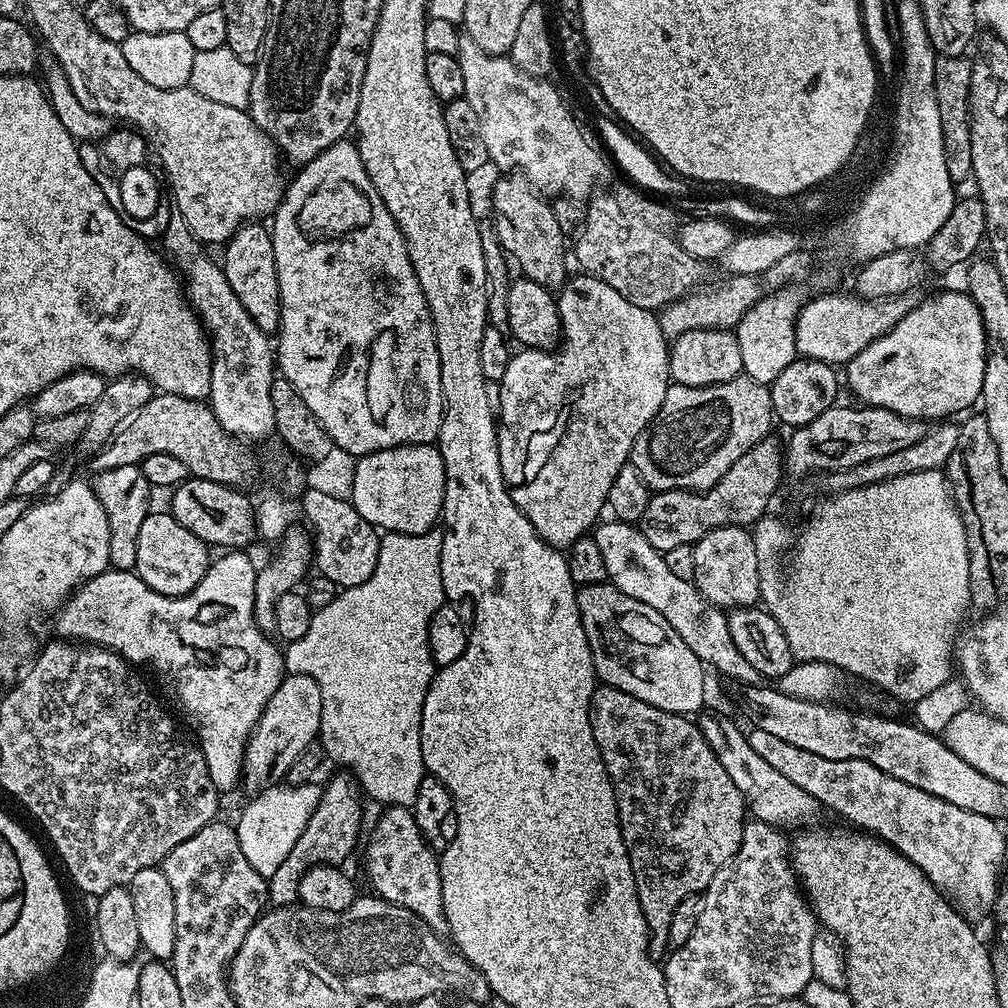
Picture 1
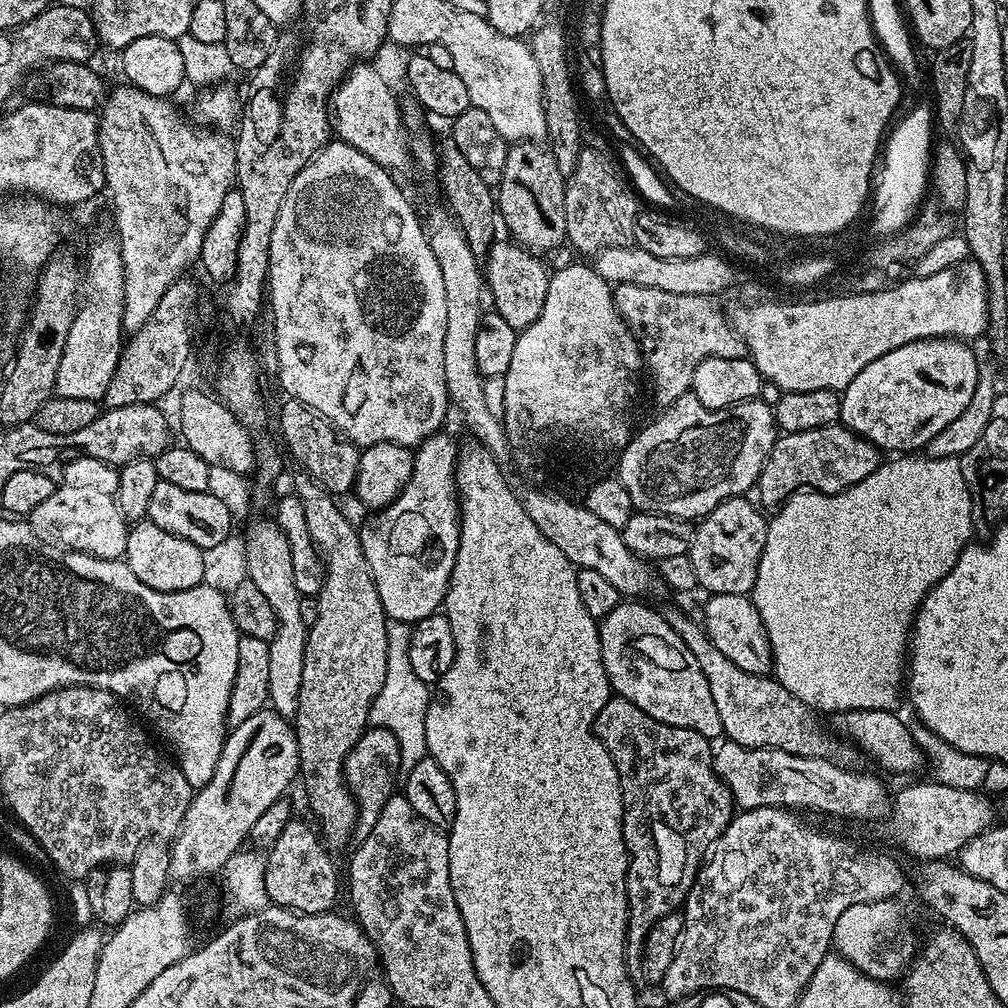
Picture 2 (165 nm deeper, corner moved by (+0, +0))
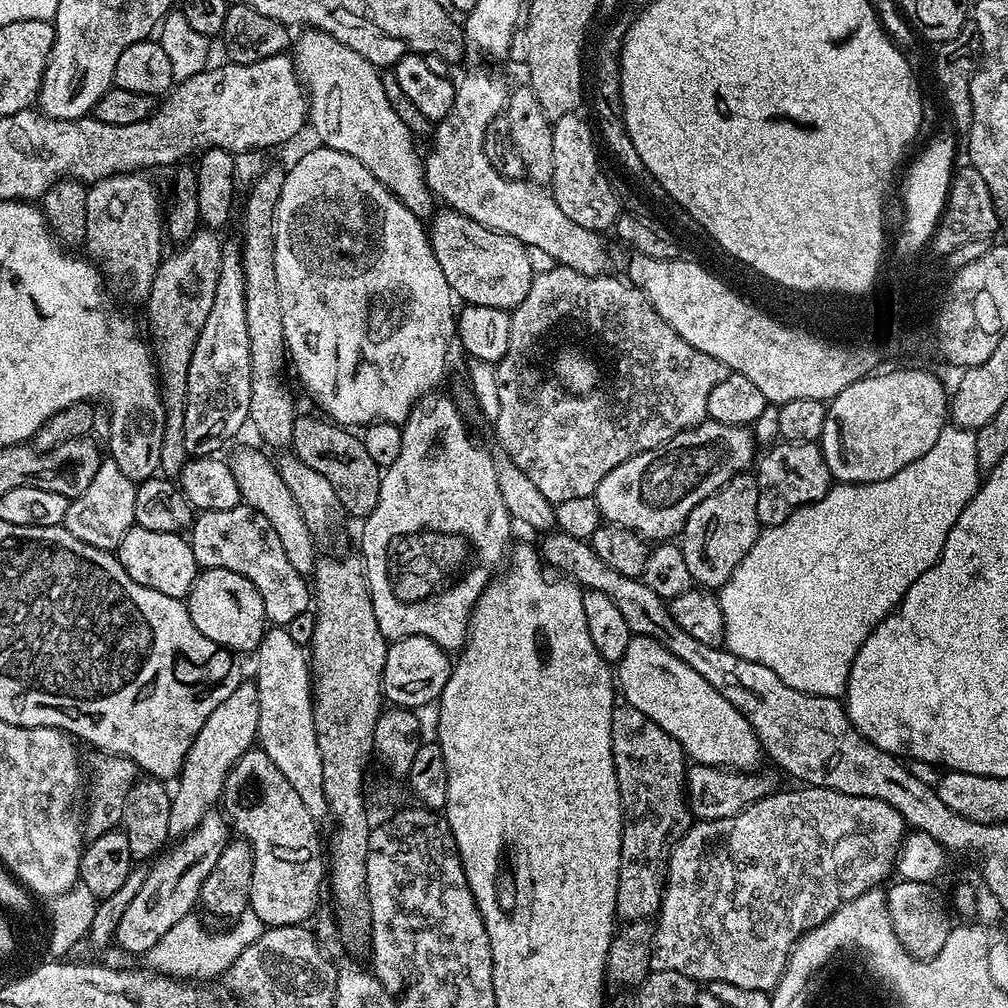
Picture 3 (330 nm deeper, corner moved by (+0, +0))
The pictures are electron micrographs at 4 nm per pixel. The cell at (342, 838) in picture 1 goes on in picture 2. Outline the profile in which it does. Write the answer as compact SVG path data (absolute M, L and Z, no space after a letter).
M369 726L364 729L363 734L354 742L350 754L346 754L344 763L344 780L353 798L356 799L357 813L354 836L357 841L366 838L370 830L374 830L374 822L378 822L378 814L382 814L382 806L397 791L398 776L396 772L401 771L400 747L398 738L390 734L390 730Z

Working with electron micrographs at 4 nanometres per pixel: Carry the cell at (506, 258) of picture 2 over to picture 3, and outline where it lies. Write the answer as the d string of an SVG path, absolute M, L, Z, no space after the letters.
M451 210L437 211L431 217L426 231L432 241L432 253L446 274L446 282L452 288L452 295L464 304L494 306L511 310L526 298L530 290L533 273L527 250L518 238L510 238L501 232L490 230L470 218Z

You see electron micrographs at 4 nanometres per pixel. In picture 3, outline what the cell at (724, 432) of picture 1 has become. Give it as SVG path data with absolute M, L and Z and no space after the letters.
M707 419L696 428L679 432L661 448L646 450L622 462L622 466L614 466L596 487L601 517L609 524L637 532L649 542L668 542L679 537L690 510L698 502L710 498L730 478L749 471L758 456L752 431L748 426L726 426Z

